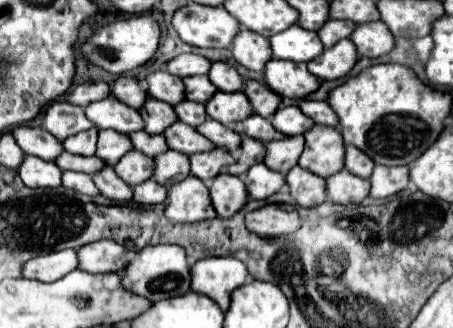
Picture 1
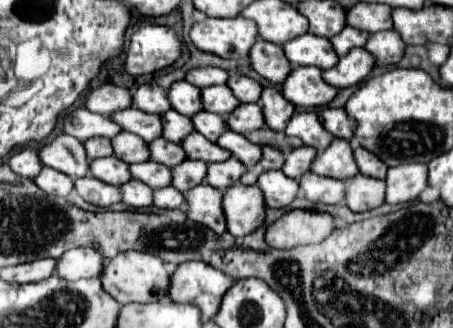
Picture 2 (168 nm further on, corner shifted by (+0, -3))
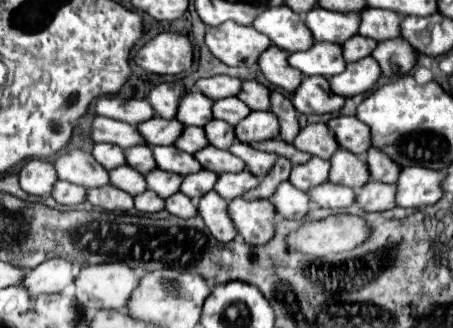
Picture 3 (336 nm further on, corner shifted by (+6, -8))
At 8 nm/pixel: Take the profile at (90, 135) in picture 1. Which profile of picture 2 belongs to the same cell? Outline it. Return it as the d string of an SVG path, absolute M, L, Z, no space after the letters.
M106 137L88 139L84 143L84 147L86 147L86 153L88 153L88 159L98 159L98 157L110 157L110 155L114 155L112 141L106 139Z

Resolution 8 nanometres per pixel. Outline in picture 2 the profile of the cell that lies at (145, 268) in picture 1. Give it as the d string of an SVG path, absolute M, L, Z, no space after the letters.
M126 251L116 257L112 257L100 275L102 287L106 293L110 293L120 305L126 303L164 303L168 285L170 285L170 273L164 269L164 263L160 257L152 253L142 253L142 251Z

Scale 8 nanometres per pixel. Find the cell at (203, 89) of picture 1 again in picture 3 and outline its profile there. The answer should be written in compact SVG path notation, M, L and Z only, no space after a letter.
M222 98L222 100L214 100L212 102L212 114L214 118L220 118L228 124L238 124L246 114L248 114L248 106L244 102L240 102L238 98Z

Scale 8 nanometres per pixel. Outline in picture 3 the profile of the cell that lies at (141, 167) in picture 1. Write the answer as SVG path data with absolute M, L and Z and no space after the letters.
M160 168L150 170L146 176L146 184L150 190L154 190L160 198L168 198L172 194L176 194L180 190L180 174L172 174L172 172L164 172Z

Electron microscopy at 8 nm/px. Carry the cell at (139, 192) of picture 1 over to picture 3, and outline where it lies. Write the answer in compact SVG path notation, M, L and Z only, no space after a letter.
M176 192L170 198L166 198L164 210L170 212L170 214L174 214L174 216L180 216L180 218L190 218L190 216L196 214L194 202L188 196L184 196L182 192Z

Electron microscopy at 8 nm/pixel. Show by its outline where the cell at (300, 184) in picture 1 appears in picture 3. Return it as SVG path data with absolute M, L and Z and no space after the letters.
M324 182L310 188L308 196L312 202L316 202L322 208L348 208L350 204L354 204L356 198L352 188L344 188L332 182Z

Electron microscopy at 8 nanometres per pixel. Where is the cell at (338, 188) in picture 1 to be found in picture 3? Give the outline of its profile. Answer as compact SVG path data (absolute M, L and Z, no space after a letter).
M368 180L368 184L364 184L362 190L356 194L356 204L364 212L384 212L396 206L394 194L396 194L396 186Z

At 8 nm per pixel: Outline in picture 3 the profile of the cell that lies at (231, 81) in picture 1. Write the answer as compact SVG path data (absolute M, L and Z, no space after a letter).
M246 80L242 82L240 92L236 94L238 100L242 100L250 110L268 110L268 88L254 82L254 80Z

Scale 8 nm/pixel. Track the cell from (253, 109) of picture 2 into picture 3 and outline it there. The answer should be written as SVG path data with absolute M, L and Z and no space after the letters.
M250 112L240 124L236 124L236 138L246 144L274 138L276 132L278 120L270 112Z

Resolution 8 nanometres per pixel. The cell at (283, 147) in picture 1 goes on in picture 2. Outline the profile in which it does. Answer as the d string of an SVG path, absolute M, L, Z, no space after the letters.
M300 147L300 149L294 149L288 157L286 157L286 163L282 167L282 171L292 177L292 179L300 179L304 173L310 171L310 163L314 163L318 151L314 147Z

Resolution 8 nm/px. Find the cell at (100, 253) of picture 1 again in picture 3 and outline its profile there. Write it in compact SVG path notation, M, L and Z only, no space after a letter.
M52 258L42 262L38 268L32 268L22 286L28 288L28 292L36 294L54 294L54 292L62 292L68 284L72 284L76 280L76 268L70 260L64 258Z

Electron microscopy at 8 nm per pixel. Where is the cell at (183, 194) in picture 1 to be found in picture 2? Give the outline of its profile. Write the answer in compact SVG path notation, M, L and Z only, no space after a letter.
M202 183L190 189L186 195L186 215L196 223L210 227L214 233L222 235L226 231L226 217L222 211L222 191Z

